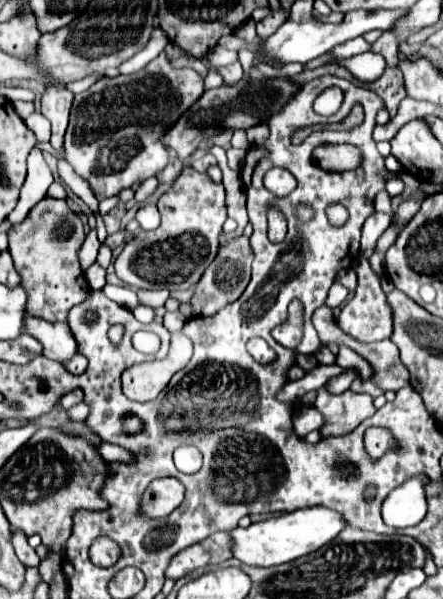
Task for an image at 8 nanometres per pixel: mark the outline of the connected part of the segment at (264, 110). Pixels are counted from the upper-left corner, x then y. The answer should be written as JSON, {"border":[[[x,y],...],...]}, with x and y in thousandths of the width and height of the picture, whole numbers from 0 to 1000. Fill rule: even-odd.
{"border":[[[549,125],[544,135],[526,142],[499,142],[490,149],[472,149],[454,159],[454,165],[377,219],[372,235],[386,249],[400,252],[409,265],[422,265],[440,249],[449,249],[472,229],[490,229],[503,219],[530,215],[567,215],[576,209],[603,205],[607,192],[621,192],[643,179],[652,162],[661,162],[679,149],[657,129],[598,129],[580,132],[567,125]]]}

